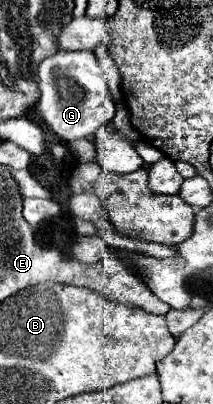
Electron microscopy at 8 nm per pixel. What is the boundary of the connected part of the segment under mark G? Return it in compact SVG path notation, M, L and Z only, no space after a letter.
M59 50L39 64L39 80L39 114L61 140L73 142L79 138L89 138L99 126L111 124L115 116L115 104L109 94L103 70L97 64L95 52Z

